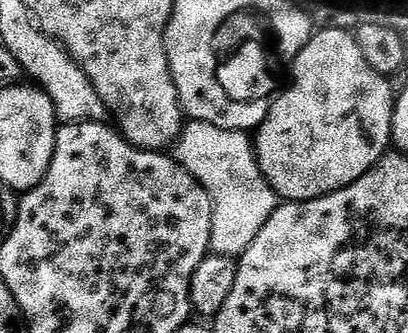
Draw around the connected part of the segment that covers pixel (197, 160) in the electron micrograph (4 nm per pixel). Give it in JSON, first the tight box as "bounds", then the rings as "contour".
{"bounds":[173,121,277,259],"contour":[[[188,121],[174,143],[173,157],[209,192],[213,204],[210,253],[238,259],[253,244],[257,232],[265,228],[265,220],[273,216],[277,205],[275,189],[267,183],[259,167],[252,135]]]}

